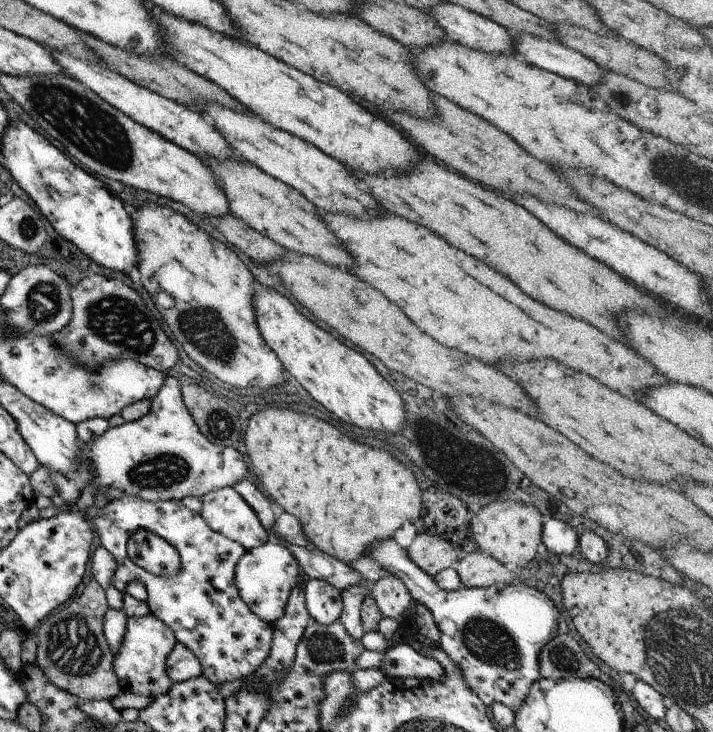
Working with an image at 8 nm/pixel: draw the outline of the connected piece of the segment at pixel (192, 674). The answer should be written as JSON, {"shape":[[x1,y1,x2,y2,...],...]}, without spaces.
{"shape":[[176,642,165,660,165,674,172,684,185,682,200,677,201,666,191,654,191,650]]}

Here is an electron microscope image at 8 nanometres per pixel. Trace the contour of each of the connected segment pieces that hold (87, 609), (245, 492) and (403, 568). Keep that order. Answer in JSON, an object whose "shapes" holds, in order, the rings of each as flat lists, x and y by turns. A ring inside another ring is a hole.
{"shapes":[[[90,578,89,582,85,582,78,598,69,602,59,612,47,615,32,635,37,645,36,666,45,680,57,690,65,690,67,694,75,696,80,703,93,700,110,702,111,698,115,698,123,691,123,688,117,684,117,678,113,673,114,654,109,650,102,630,103,618,107,610,105,590]],[[241,478,237,480,233,486,231,486,245,503,254,511,255,516,259,520,261,527,265,530,265,533,270,539,277,541,273,535,273,524,275,524,275,514,271,512,271,506,269,506,269,500,261,491,257,490,251,482]],[[393,539,373,542,373,546,367,552,367,557,377,562,383,570,391,572,391,575,405,586,411,599,426,607,433,615,433,621,439,631,439,650,447,658,451,658,455,666,459,666,463,682,479,698,479,701,484,706,499,702,515,713,515,710,521,706,523,698,527,697,529,686,535,680,540,680,539,652,551,638,558,636,557,608,553,606,553,602,541,592,523,585,500,584,487,588,460,587,458,590,449,592,439,590,433,582,433,577,423,573,423,570,419,570,415,564,412,564,405,554,405,549,397,546]]]}

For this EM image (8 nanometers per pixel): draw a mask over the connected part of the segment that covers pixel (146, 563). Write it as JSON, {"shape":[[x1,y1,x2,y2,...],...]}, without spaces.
{"shape":[[137,530,127,540,126,552,135,566,162,576,179,572,176,551,163,538,145,530]]}

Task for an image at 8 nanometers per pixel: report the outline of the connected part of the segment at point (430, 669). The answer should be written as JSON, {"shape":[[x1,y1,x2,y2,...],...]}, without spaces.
{"shape":[[399,642,384,651,383,660,381,660,381,666,378,670,381,670,386,679,397,677,407,680,425,678,441,682,445,678,445,672,439,666,439,662,423,657,409,645]]}

